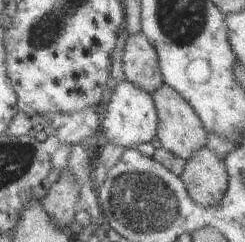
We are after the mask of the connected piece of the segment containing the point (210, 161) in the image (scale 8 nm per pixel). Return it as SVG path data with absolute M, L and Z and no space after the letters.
M208 146L196 150L186 161L180 180L188 196L200 206L216 206L228 188L225 163Z

